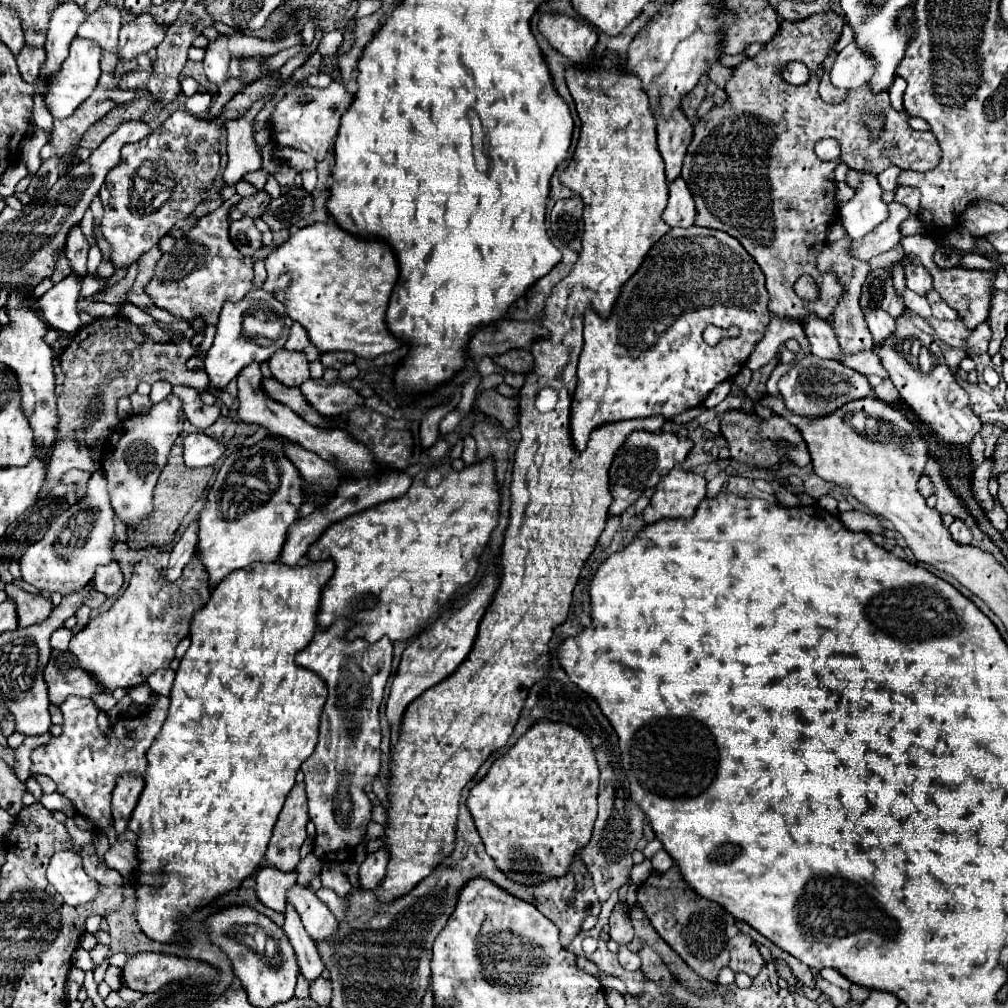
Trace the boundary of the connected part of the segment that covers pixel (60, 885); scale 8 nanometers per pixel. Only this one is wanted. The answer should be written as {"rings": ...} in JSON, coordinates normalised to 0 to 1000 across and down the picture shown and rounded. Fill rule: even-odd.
{"rings":[[[59,844],[53,848],[47,872],[66,898],[86,896],[98,886],[98,876],[82,864],[80,848],[72,844]]]}

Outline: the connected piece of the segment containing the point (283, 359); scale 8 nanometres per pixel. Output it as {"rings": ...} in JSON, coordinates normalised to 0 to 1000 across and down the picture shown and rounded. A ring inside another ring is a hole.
{"rings":[[[277,346],[267,356],[271,374],[283,384],[297,384],[307,376],[307,358],[301,350]]]}

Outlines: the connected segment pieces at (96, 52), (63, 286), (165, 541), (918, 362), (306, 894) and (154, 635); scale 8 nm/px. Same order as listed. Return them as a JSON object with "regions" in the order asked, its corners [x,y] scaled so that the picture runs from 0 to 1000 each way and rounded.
{"regions":[[[[74,37],[70,41],[68,57],[64,59],[61,70],[55,74],[53,82],[49,84],[49,94],[45,96],[47,108],[55,118],[64,118],[72,114],[72,110],[90,94],[100,74],[98,59],[100,59],[100,47],[96,47],[96,43],[90,43],[88,39],[80,39],[80,37]]],[[[74,273],[64,275],[61,281],[53,283],[35,303],[37,311],[43,318],[63,330],[76,330],[82,324],[82,318],[76,311],[76,297],[78,297],[78,277]]],[[[182,434],[176,436],[172,441],[166,461],[162,463],[156,483],[154,483],[154,495],[152,495],[152,507],[138,519],[126,525],[126,541],[130,545],[144,545],[144,543],[162,543],[168,541],[174,533],[176,523],[180,521],[186,507],[191,503],[191,499],[201,491],[201,487],[207,481],[207,475],[211,471],[211,463],[201,465],[186,465],[182,459]]],[[[892,313],[888,320],[890,320],[888,330],[868,344],[868,350],[874,362],[882,370],[882,376],[890,384],[896,398],[912,412],[912,416],[918,422],[924,424],[924,428],[934,438],[943,441],[961,441],[965,434],[973,428],[975,420],[963,408],[961,392],[947,378],[945,370],[938,362],[938,356],[930,338],[922,330],[908,324],[908,320],[898,313]]],[[[291,878],[285,884],[285,896],[291,898],[291,902],[297,906],[307,930],[314,934],[326,930],[330,926],[330,920],[334,920],[334,912],[307,878]]],[[[193,553],[172,578],[164,578],[162,566],[154,566],[154,570],[150,570],[150,561],[146,561],[146,557],[136,559],[126,586],[108,606],[90,614],[72,630],[68,648],[76,652],[78,662],[106,688],[118,682],[132,684],[144,678],[146,670],[168,662],[174,652],[174,642],[188,630],[191,608],[205,600],[209,582],[203,580],[201,572],[203,566],[199,566],[199,559],[195,559]]]]}

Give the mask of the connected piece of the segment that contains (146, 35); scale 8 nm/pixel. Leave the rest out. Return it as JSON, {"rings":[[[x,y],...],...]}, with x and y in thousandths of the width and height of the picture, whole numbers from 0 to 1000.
{"rings":[[[148,13],[138,15],[134,21],[120,27],[116,57],[118,61],[130,61],[140,53],[152,51],[164,39],[164,27],[156,25]]]}

